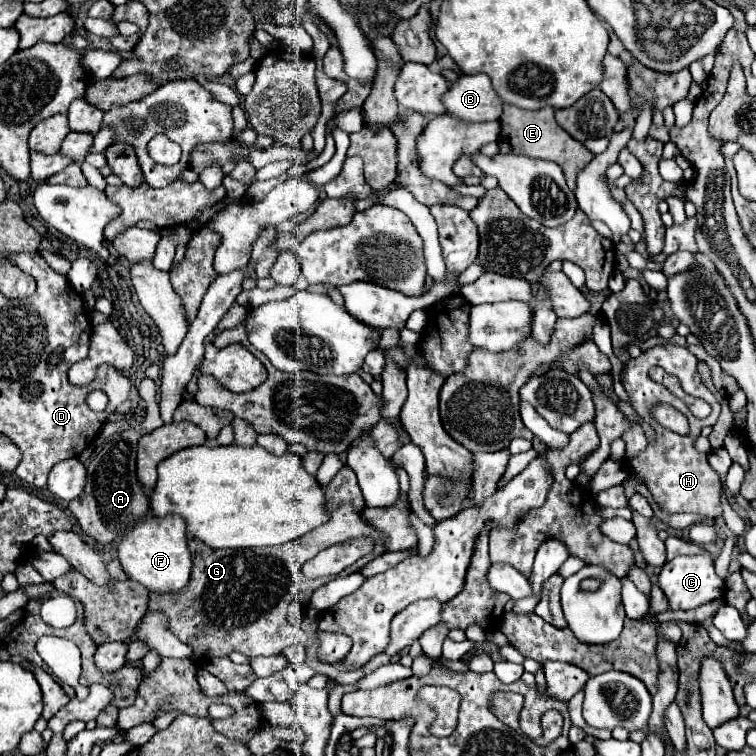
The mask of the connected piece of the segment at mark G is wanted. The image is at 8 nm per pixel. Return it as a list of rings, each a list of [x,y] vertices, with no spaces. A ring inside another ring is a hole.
[[[343,466],[337,476],[331,480],[329,488],[325,490],[325,498],[327,498],[327,512],[329,512],[329,520],[325,524],[321,524],[319,528],[311,530],[309,534],[287,542],[283,546],[273,546],[273,548],[247,548],[247,550],[213,550],[209,546],[205,546],[201,540],[191,538],[189,540],[189,550],[191,550],[191,558],[193,558],[193,570],[191,570],[191,584],[185,592],[181,592],[179,596],[161,596],[161,594],[151,594],[149,596],[149,610],[161,610],[169,616],[169,628],[173,630],[173,634],[185,642],[191,648],[191,660],[195,664],[203,664],[207,660],[219,658],[219,656],[227,656],[229,652],[241,652],[247,658],[257,658],[257,656],[273,656],[273,654],[281,654],[287,646],[291,644],[303,644],[309,646],[313,638],[319,640],[319,660],[327,662],[327,664],[335,664],[339,660],[343,660],[349,654],[351,648],[351,640],[343,634],[321,634],[315,632],[315,636],[303,632],[299,626],[289,622],[289,612],[295,604],[307,602],[307,598],[313,594],[315,588],[319,588],[321,584],[329,582],[329,578],[305,578],[303,574],[303,564],[307,560],[311,560],[313,556],[317,556],[321,550],[335,546],[335,544],[343,544],[347,540],[351,540],[357,534],[365,534],[375,538],[375,542],[381,542],[381,536],[377,534],[377,530],[373,530],[367,522],[363,522],[361,518],[361,508],[365,508],[363,496],[359,492],[359,484],[357,478],[353,476],[353,470]]]

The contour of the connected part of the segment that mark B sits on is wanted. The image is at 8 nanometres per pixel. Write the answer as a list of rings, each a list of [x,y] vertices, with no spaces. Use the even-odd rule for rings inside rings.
[[[463,74],[445,92],[443,106],[449,116],[461,122],[489,122],[499,120],[503,102],[493,92],[489,76]]]

